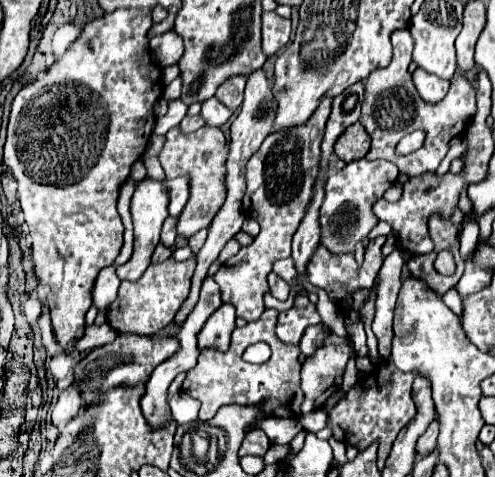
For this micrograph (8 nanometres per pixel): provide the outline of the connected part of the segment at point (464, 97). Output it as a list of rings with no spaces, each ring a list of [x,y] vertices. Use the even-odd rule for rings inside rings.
[[[408,28],[396,30],[392,34],[392,46],[394,46],[394,58],[392,58],[390,66],[384,70],[372,72],[364,84],[366,94],[364,94],[364,102],[362,102],[360,124],[366,128],[366,132],[372,138],[372,148],[366,154],[366,160],[384,158],[398,166],[404,164],[404,172],[410,178],[414,178],[414,176],[422,176],[426,172],[434,172],[438,168],[438,164],[444,160],[444,156],[448,154],[450,140],[456,136],[462,136],[466,132],[466,120],[472,120],[472,116],[476,112],[476,100],[474,100],[476,90],[464,74],[456,74],[452,78],[450,90],[444,96],[444,100],[436,102],[436,104],[426,104],[418,96],[414,82],[412,82],[412,74],[408,72],[408,66],[412,62],[412,50],[414,50],[414,40],[410,36],[410,30]],[[416,128],[426,130],[424,146],[406,156],[396,154],[398,140]]]

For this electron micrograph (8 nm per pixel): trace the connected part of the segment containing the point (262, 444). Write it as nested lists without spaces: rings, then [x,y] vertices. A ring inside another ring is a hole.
[[[256,428],[246,434],[246,438],[238,450],[238,456],[240,458],[246,455],[264,456],[268,452],[268,448],[270,448],[268,436],[264,434],[264,430]]]

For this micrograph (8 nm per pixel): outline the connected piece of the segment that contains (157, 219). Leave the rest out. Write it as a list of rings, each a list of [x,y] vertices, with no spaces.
[[[144,178],[142,182],[138,182],[136,192],[132,196],[132,220],[134,220],[134,256],[130,262],[126,262],[124,266],[116,268],[116,274],[120,280],[138,280],[144,270],[150,266],[150,258],[154,248],[160,242],[160,230],[164,220],[168,218],[168,196],[166,196],[166,186],[158,180],[152,178]]]

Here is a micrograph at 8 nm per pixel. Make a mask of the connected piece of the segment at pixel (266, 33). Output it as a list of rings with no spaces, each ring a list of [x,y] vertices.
[[[264,12],[262,16],[262,48],[268,56],[276,54],[290,40],[290,20],[280,18],[276,12]]]

